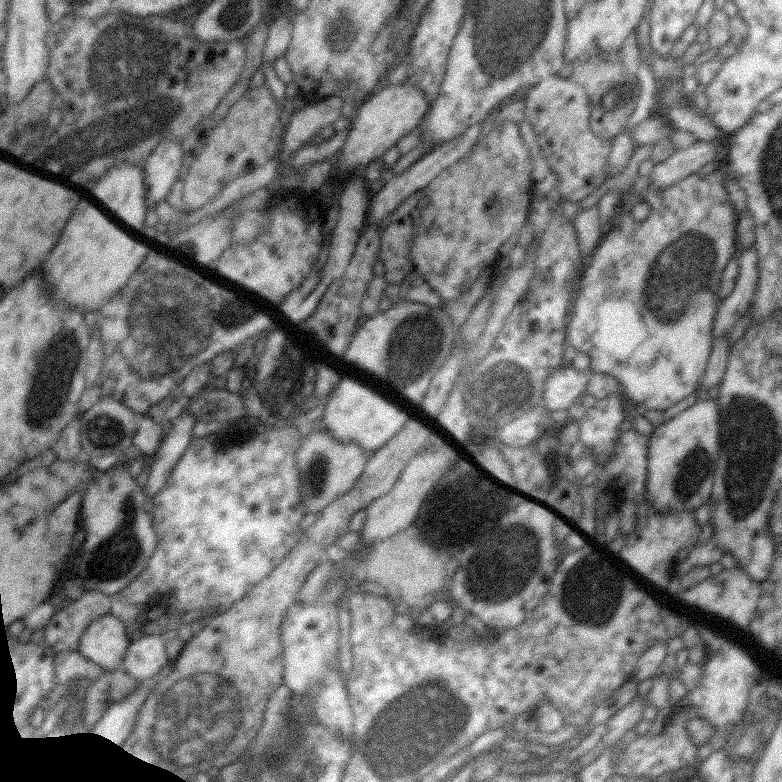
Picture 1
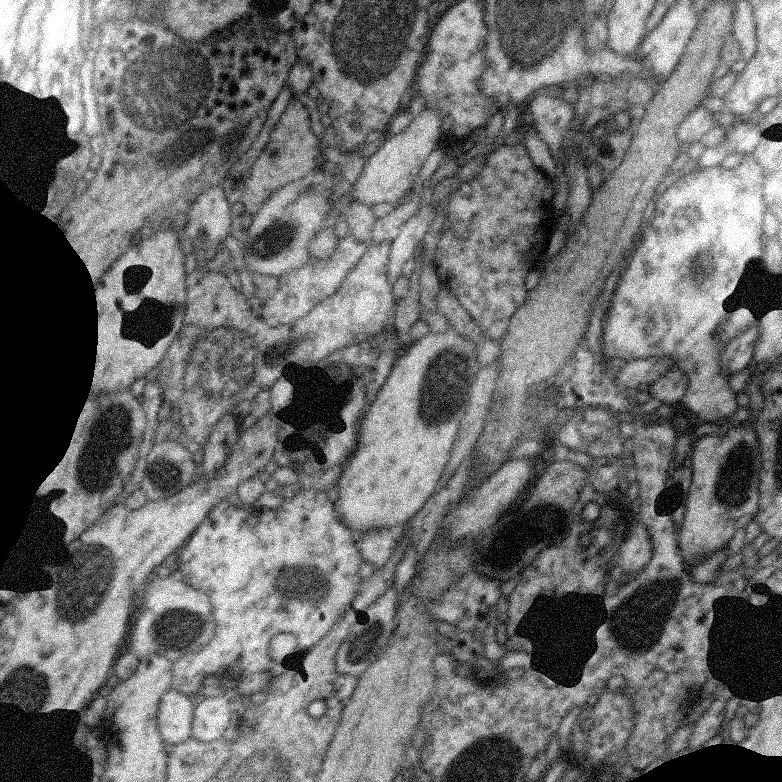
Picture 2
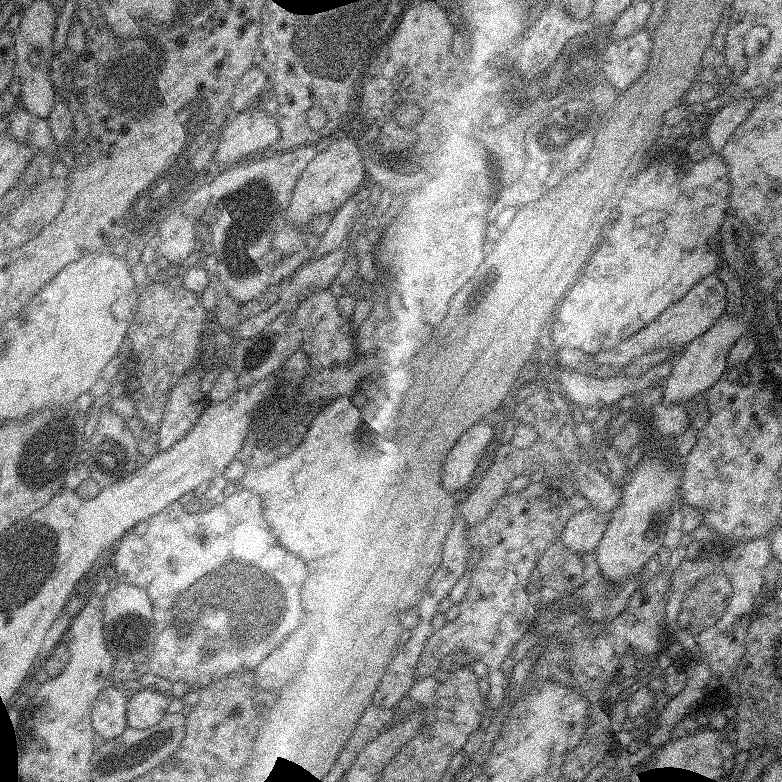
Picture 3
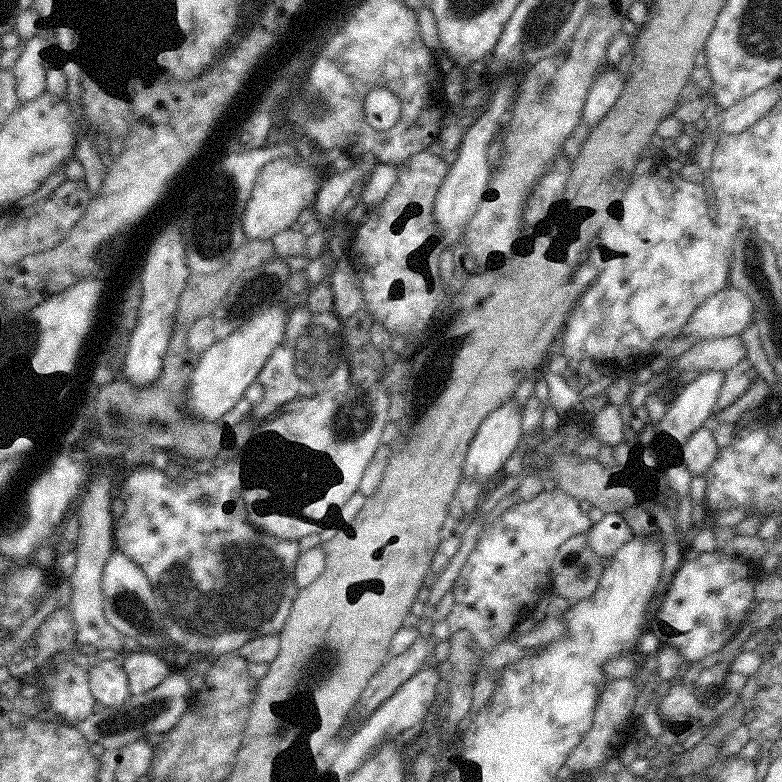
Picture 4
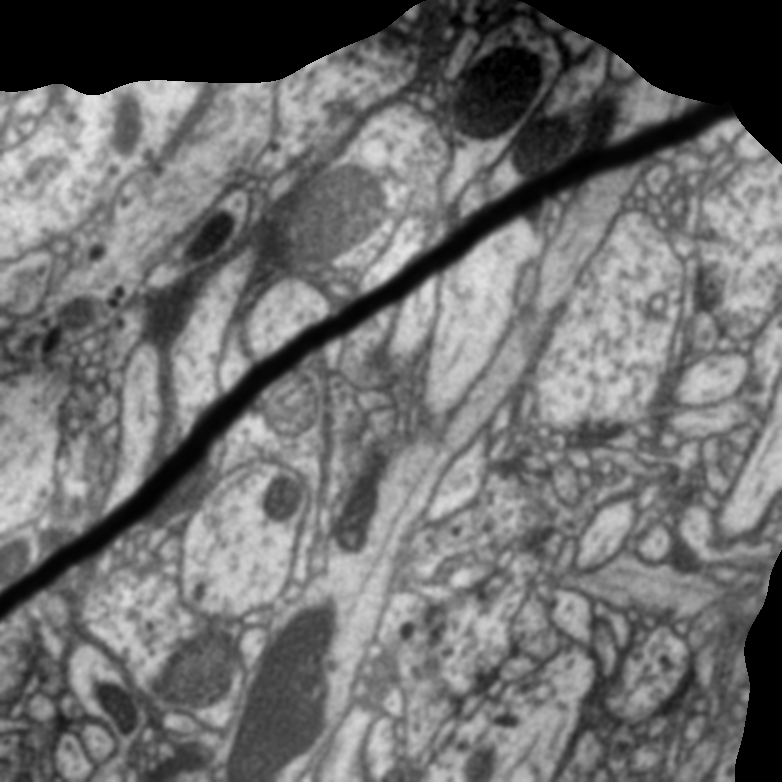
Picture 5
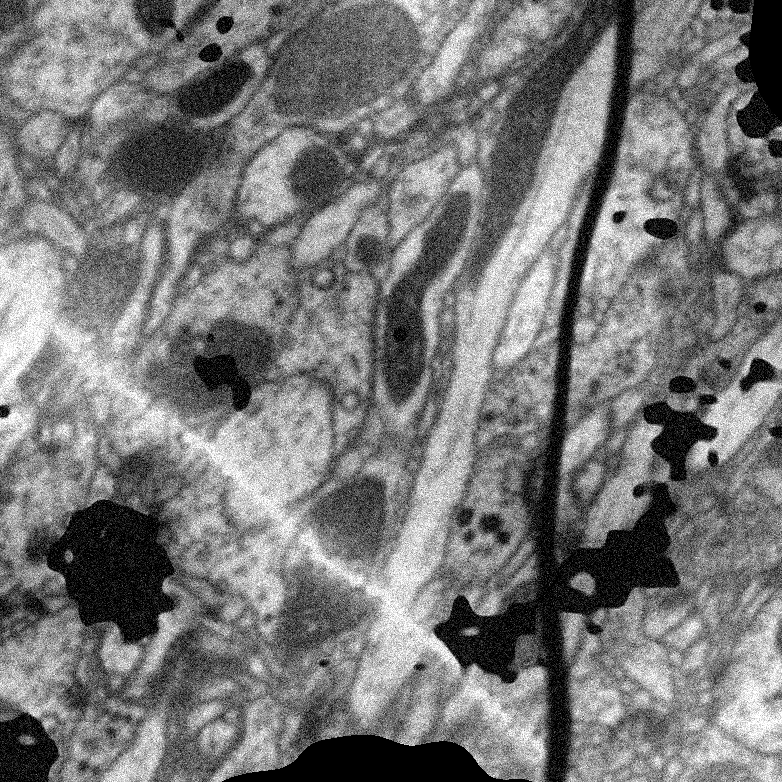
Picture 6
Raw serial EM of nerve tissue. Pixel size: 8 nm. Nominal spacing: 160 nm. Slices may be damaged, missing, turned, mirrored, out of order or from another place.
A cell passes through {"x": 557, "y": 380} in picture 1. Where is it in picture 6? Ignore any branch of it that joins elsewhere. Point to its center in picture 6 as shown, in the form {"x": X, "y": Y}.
{"x": 761, "y": 247}

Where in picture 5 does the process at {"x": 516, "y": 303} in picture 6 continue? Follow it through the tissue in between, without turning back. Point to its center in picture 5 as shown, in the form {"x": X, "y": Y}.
{"x": 466, "y": 476}

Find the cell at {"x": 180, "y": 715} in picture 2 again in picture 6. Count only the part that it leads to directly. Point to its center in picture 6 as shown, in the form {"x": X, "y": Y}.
{"x": 118, "y": 653}

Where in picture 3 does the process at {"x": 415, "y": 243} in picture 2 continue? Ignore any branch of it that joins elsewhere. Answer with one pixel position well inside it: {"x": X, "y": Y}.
{"x": 253, "y": 361}

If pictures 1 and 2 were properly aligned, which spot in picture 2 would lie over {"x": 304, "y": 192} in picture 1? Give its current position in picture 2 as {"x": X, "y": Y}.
{"x": 356, "y": 196}

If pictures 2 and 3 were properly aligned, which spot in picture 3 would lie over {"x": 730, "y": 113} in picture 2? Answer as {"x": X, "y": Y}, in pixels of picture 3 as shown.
{"x": 694, "y": 112}

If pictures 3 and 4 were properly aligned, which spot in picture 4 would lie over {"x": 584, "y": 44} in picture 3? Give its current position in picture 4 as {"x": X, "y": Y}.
{"x": 560, "y": 60}

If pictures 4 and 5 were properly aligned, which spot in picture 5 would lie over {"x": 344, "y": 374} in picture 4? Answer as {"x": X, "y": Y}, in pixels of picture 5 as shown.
{"x": 319, "y": 427}

